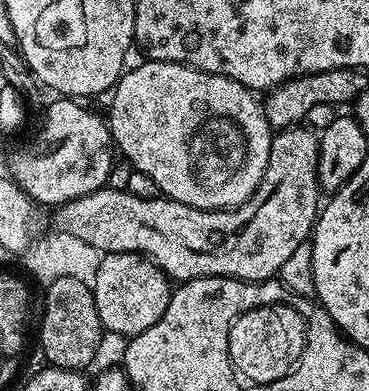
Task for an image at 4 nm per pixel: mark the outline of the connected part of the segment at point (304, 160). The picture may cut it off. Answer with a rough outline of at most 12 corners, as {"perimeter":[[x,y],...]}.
{"perimeter":[[289,126],[248,202],[104,188],[54,211],[176,283],[274,279],[321,209],[319,134]]}

